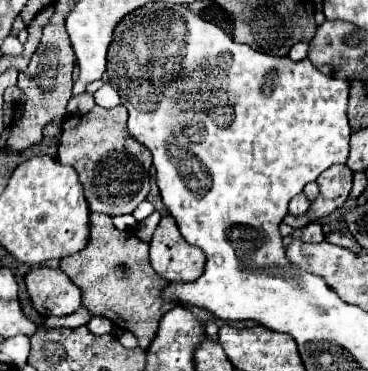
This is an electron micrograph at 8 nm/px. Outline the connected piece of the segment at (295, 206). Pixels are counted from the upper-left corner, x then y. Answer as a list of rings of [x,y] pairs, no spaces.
[[[298,193],[292,201],[290,201],[290,215],[302,215],[306,213],[310,207],[310,201],[306,199],[304,193]]]

